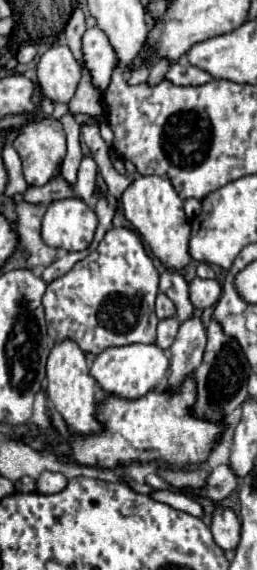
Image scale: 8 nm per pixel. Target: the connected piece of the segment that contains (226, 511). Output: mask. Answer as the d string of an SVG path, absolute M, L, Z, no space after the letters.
M225 506L215 508L213 520L211 520L211 534L223 550L237 548L241 538L241 524L231 508L225 508Z

